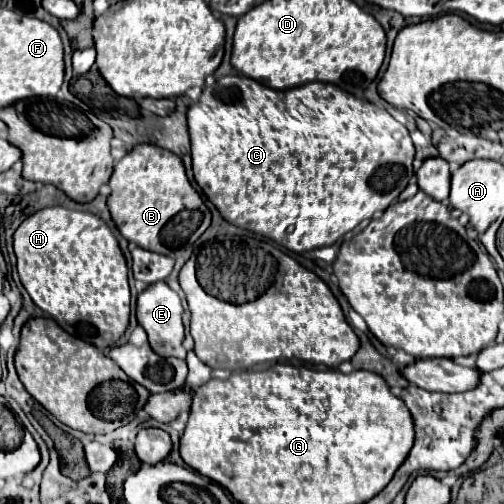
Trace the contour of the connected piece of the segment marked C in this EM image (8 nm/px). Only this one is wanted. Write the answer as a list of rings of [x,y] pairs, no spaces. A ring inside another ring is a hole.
[[[232,74],[216,80],[212,86],[206,86],[202,90],[202,96],[196,104],[188,108],[188,130],[190,130],[190,140],[192,140],[192,170],[194,170],[194,180],[202,188],[202,192],[210,198],[210,202],[218,208],[224,220],[230,224],[250,230],[254,234],[266,236],[280,246],[284,246],[290,252],[310,252],[322,246],[332,246],[342,238],[346,232],[354,230],[362,220],[372,218],[376,212],[384,212],[392,200],[400,196],[400,192],[408,186],[410,176],[414,174],[412,162],[414,162],[414,144],[410,138],[410,132],[406,126],[396,122],[386,110],[374,106],[368,100],[360,100],[342,88],[334,84],[322,84],[322,82],[312,82],[304,84],[298,88],[290,90],[274,90],[268,88],[248,76],[242,74]]]

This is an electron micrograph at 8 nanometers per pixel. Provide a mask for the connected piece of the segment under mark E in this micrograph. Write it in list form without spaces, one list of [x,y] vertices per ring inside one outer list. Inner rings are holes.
[[[158,282],[154,286],[148,286],[140,296],[138,296],[138,324],[146,330],[148,342],[154,352],[158,352],[164,358],[186,358],[186,350],[182,346],[184,340],[184,324],[182,324],[182,302],[180,296],[166,284]]]

